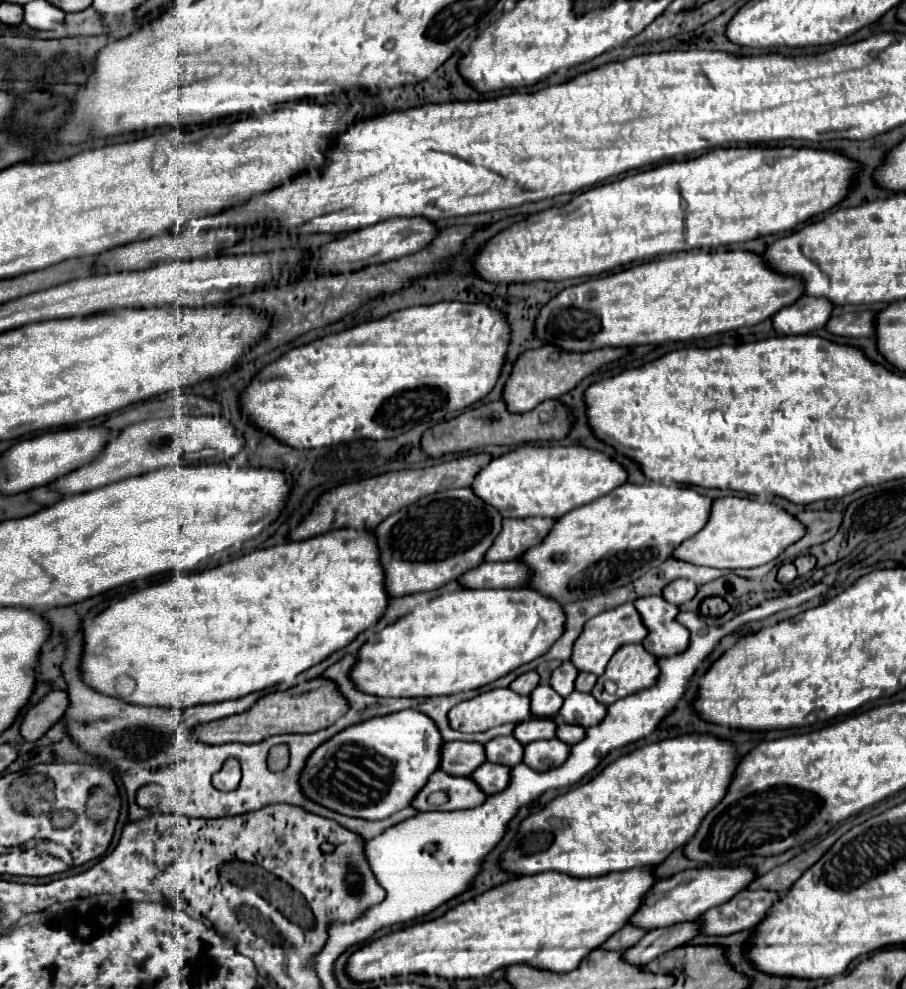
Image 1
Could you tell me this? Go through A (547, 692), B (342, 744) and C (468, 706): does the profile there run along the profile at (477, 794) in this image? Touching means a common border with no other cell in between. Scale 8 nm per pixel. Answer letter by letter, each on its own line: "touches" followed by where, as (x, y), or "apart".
A: apart
B: touches (423, 786)
C: apart

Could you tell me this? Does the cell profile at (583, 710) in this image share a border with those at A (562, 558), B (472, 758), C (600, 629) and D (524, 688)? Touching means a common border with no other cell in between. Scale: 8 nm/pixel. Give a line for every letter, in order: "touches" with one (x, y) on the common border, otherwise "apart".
A: apart
B: apart
C: apart
D: apart

